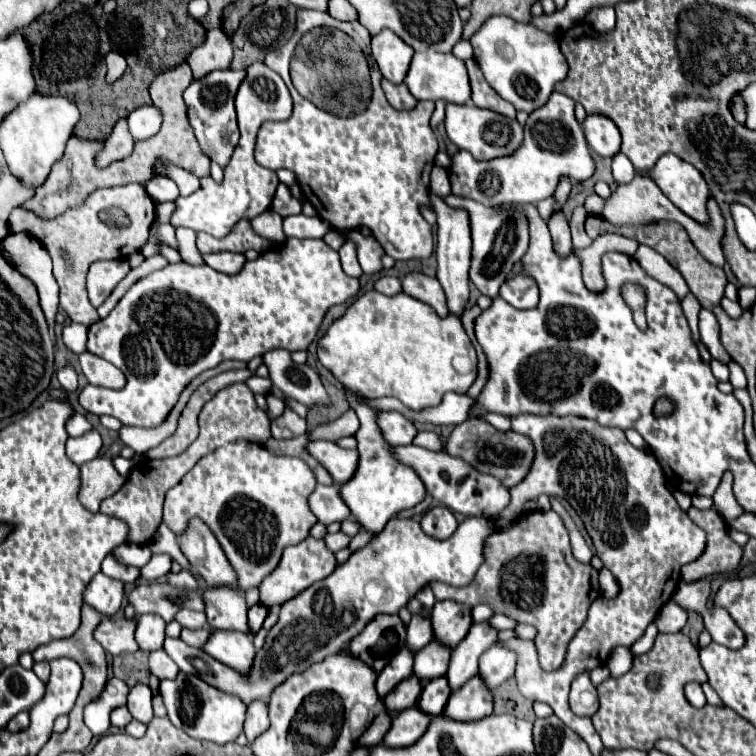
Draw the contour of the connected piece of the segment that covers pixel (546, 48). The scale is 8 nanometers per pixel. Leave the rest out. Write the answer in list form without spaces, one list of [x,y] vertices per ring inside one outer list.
[[[508,17],[488,19],[476,35],[470,39],[474,47],[474,59],[478,61],[486,81],[500,97],[510,101],[518,111],[532,113],[542,107],[556,81],[568,73],[568,63],[558,47],[558,39],[534,27],[532,23],[518,23]]]

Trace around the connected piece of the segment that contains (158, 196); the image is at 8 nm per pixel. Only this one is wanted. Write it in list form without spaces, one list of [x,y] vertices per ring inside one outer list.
[[[158,177],[158,179],[154,179],[150,185],[148,185],[148,195],[152,197],[152,199],[156,199],[156,201],[174,201],[180,193],[178,193],[178,187],[176,187],[176,183],[172,183],[172,179],[168,179],[168,177]]]

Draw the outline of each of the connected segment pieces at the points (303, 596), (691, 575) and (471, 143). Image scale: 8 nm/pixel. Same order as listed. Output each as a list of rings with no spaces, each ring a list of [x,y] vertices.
[[[468,517],[448,539],[436,539],[426,535],[414,519],[390,519],[386,527],[364,547],[358,549],[336,571],[304,589],[294,599],[280,605],[280,619],[268,631],[264,647],[256,653],[256,661],[250,675],[238,675],[236,671],[220,665],[206,651],[186,645],[182,639],[166,637],[164,651],[184,673],[194,673],[206,683],[220,687],[226,693],[238,695],[244,703],[254,699],[268,701],[274,687],[296,671],[308,669],[312,663],[344,651],[348,643],[362,633],[366,623],[378,613],[398,613],[422,587],[432,579],[444,581],[456,587],[468,585],[484,563],[486,537],[492,535],[494,525],[484,517]]]
[[[688,509],[690,519],[706,531],[706,549],[700,559],[682,567],[682,581],[692,583],[706,575],[734,571],[742,559],[742,547],[736,545],[728,535],[726,521],[716,509]]]
[[[448,103],[448,107],[446,107],[446,133],[458,149],[470,151],[480,161],[512,155],[522,143],[522,125],[516,119],[508,119],[508,117],[492,113],[488,109],[480,109],[476,105]]]

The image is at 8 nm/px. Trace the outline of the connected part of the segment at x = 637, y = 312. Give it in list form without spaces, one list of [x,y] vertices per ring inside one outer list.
[[[626,283],[626,287],[622,289],[622,297],[628,303],[628,307],[634,313],[634,321],[640,329],[646,327],[646,317],[644,317],[644,303],[646,303],[646,295],[644,295],[644,287],[636,285],[636,283]]]

